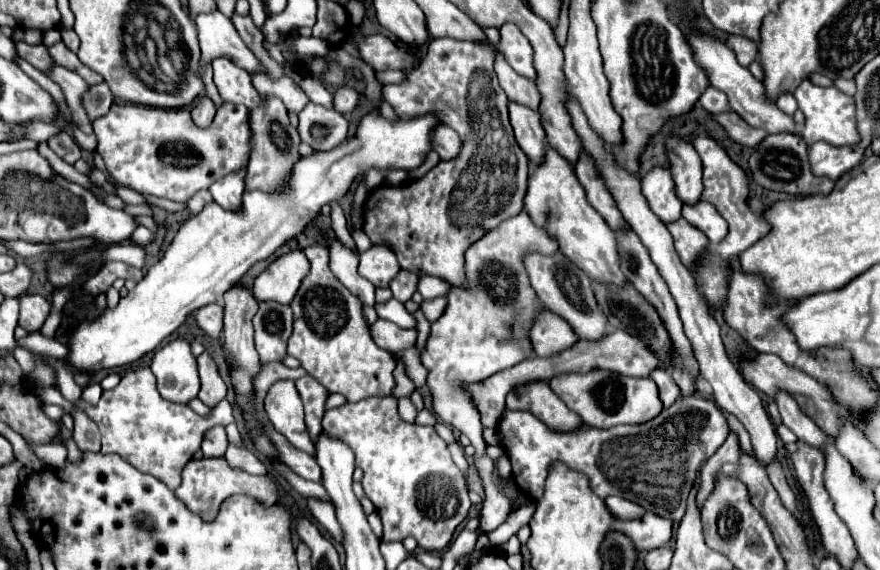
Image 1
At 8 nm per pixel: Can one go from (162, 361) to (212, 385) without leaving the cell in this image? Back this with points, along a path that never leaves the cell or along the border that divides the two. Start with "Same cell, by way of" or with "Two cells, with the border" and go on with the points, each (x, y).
Two cells, with the border (197, 358), (198, 371), (201, 379), (201, 389), (199, 390), (197, 398)

